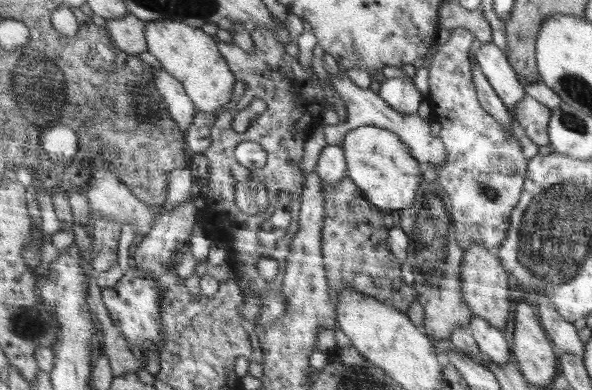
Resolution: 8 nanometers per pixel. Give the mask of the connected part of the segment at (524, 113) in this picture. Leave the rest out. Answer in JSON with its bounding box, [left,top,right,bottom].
[515,95,552,147]

